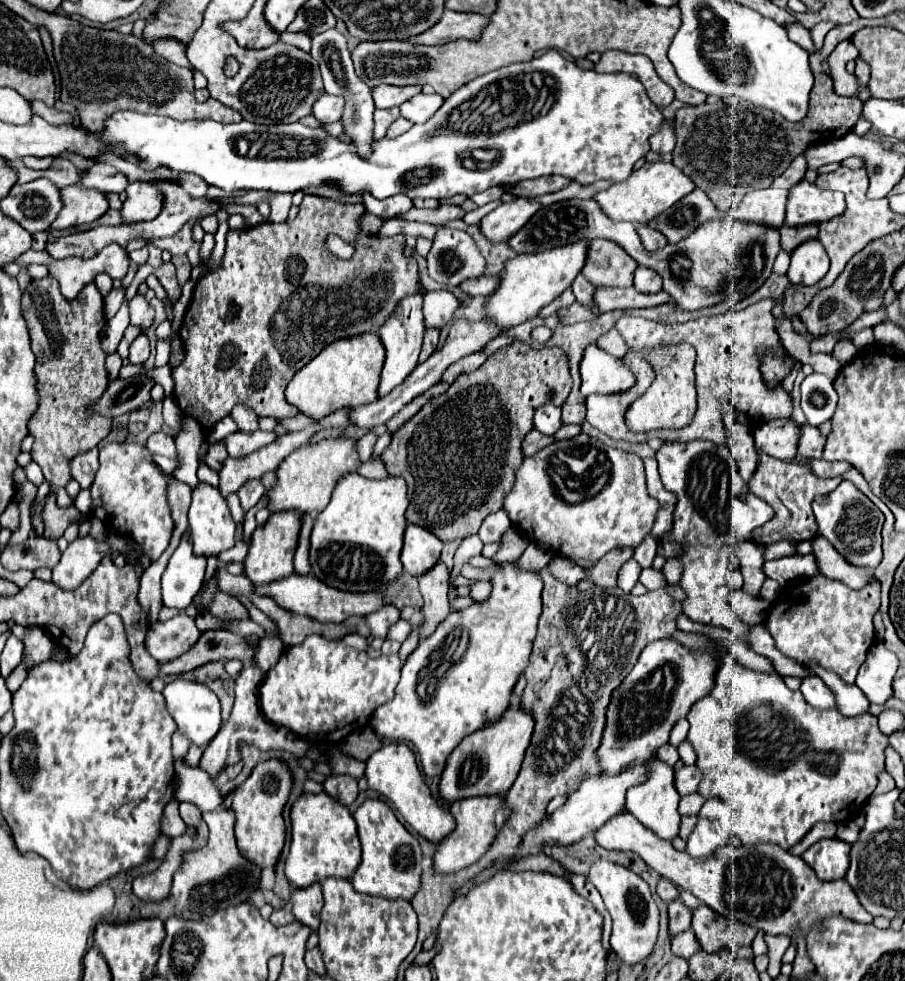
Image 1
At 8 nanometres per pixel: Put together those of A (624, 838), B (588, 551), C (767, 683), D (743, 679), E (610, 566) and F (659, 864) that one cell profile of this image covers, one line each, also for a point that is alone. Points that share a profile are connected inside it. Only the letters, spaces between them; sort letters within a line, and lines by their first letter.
A F
B
C D
E

